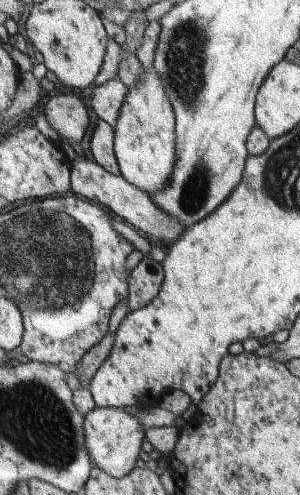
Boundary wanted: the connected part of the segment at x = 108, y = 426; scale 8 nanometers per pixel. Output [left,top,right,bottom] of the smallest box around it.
[85,408,146,478]

